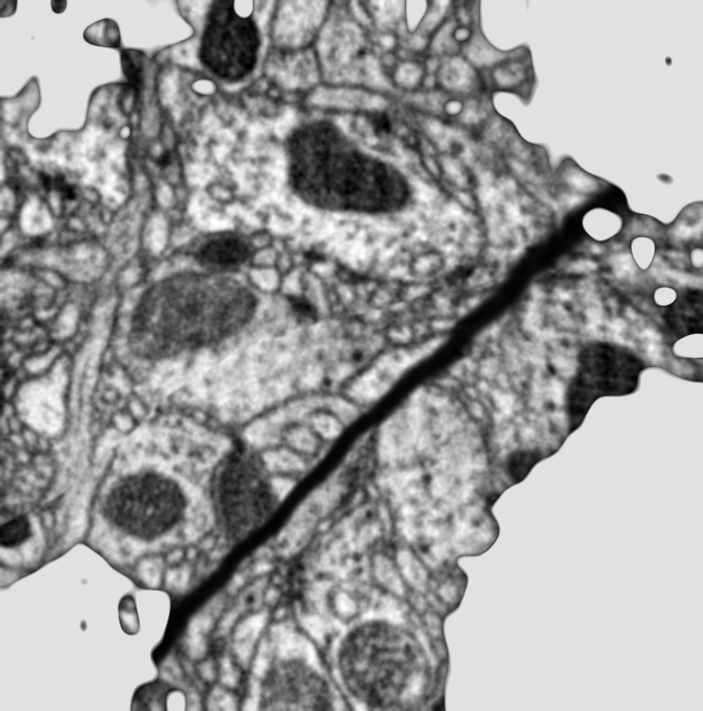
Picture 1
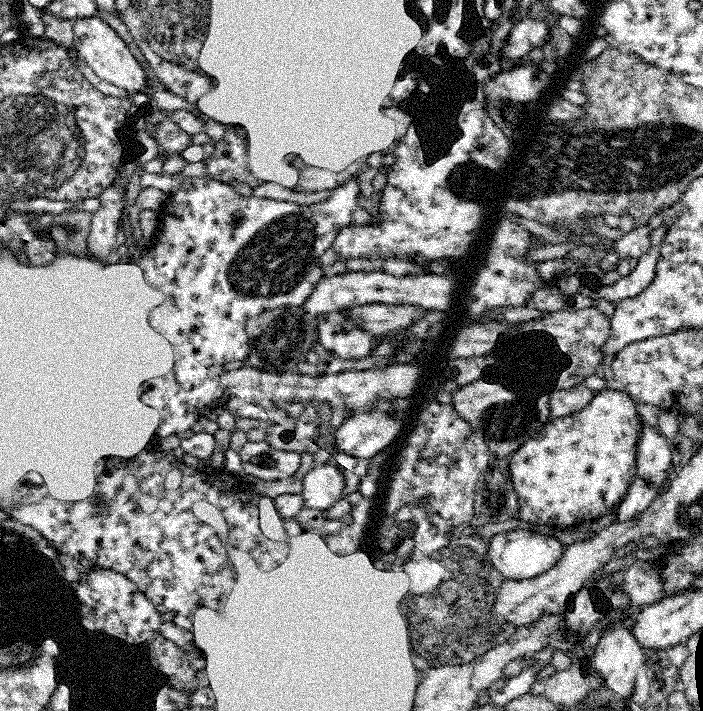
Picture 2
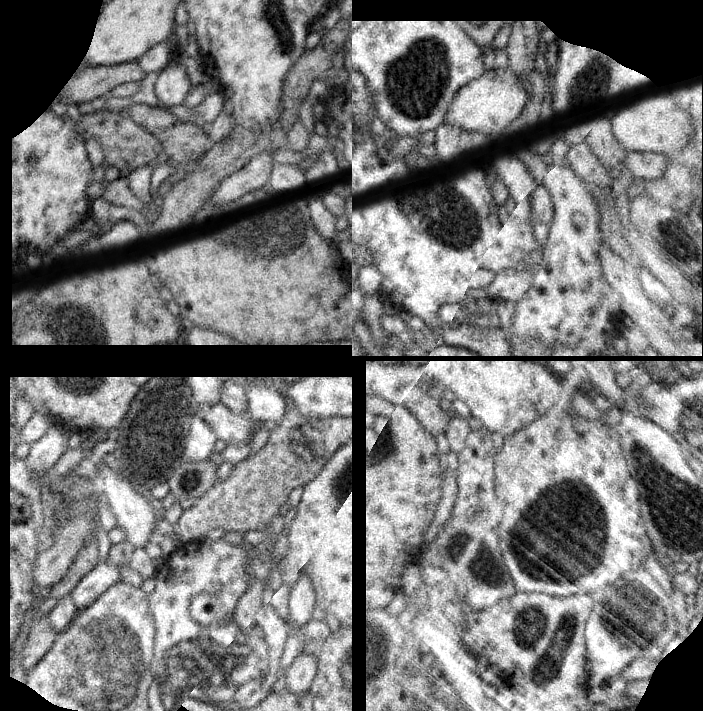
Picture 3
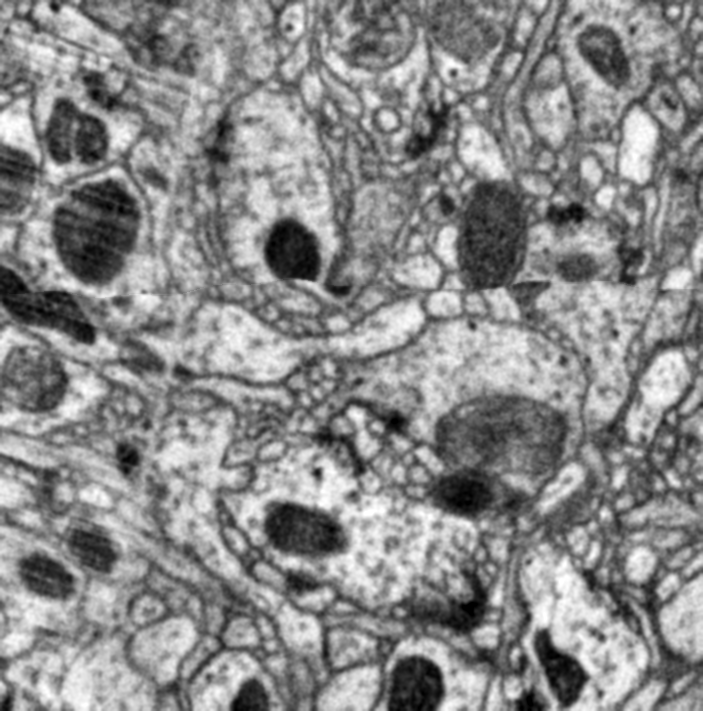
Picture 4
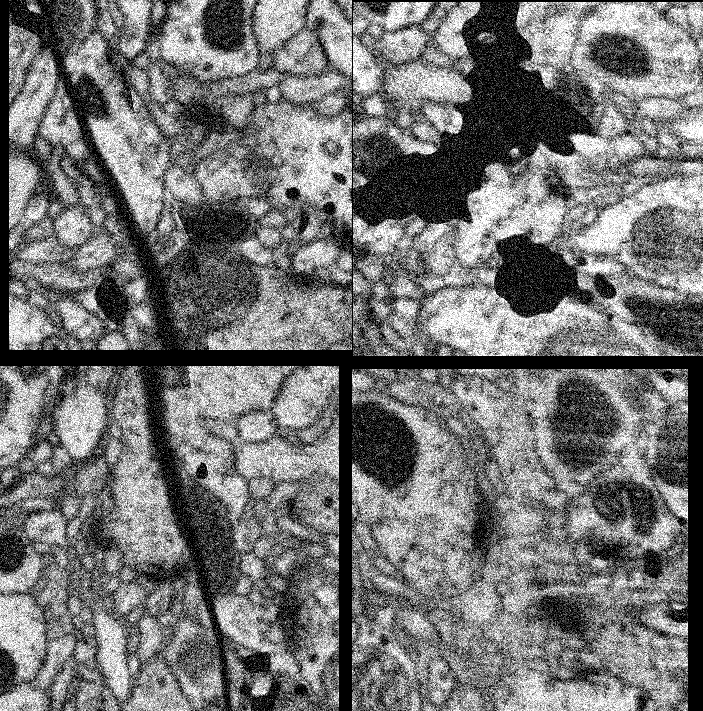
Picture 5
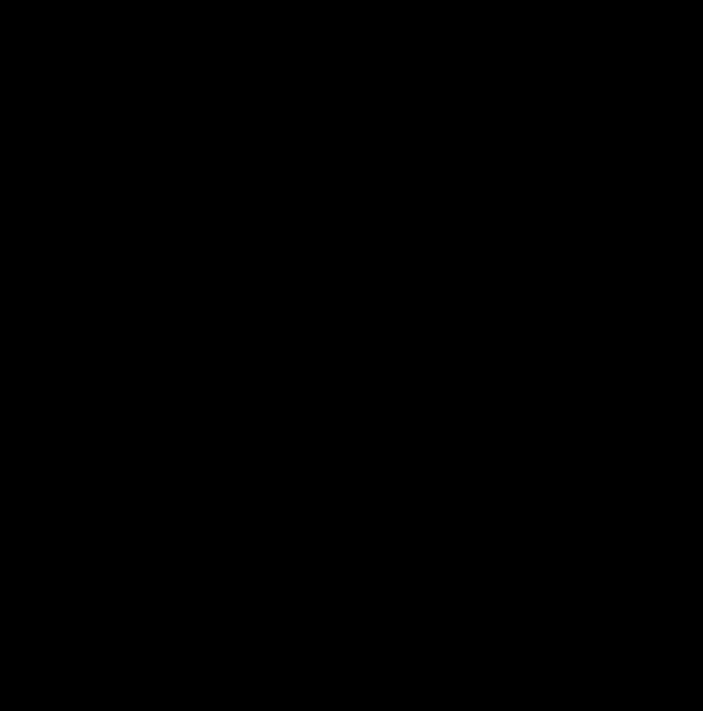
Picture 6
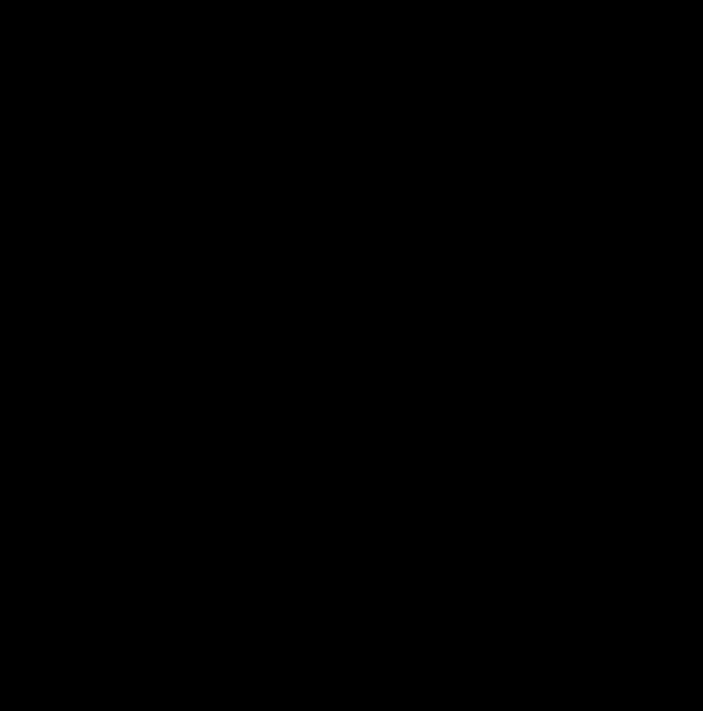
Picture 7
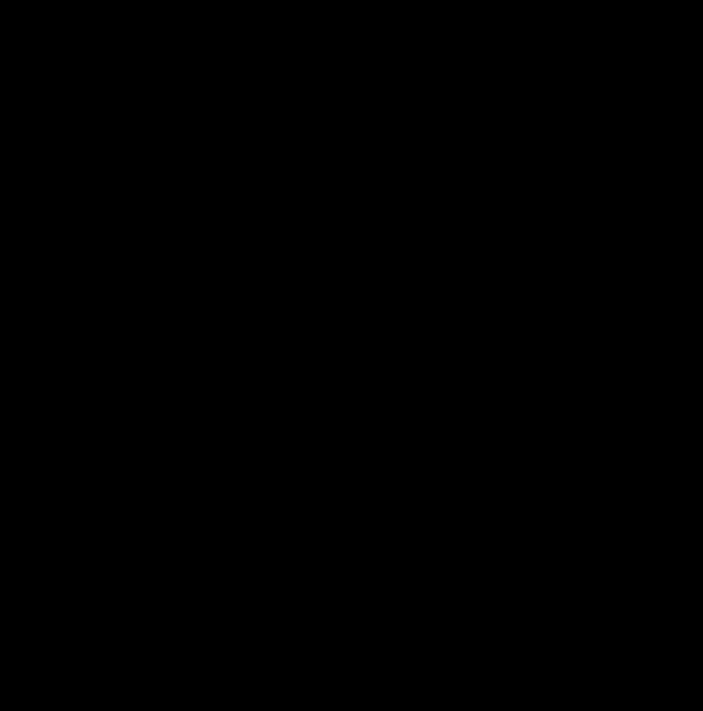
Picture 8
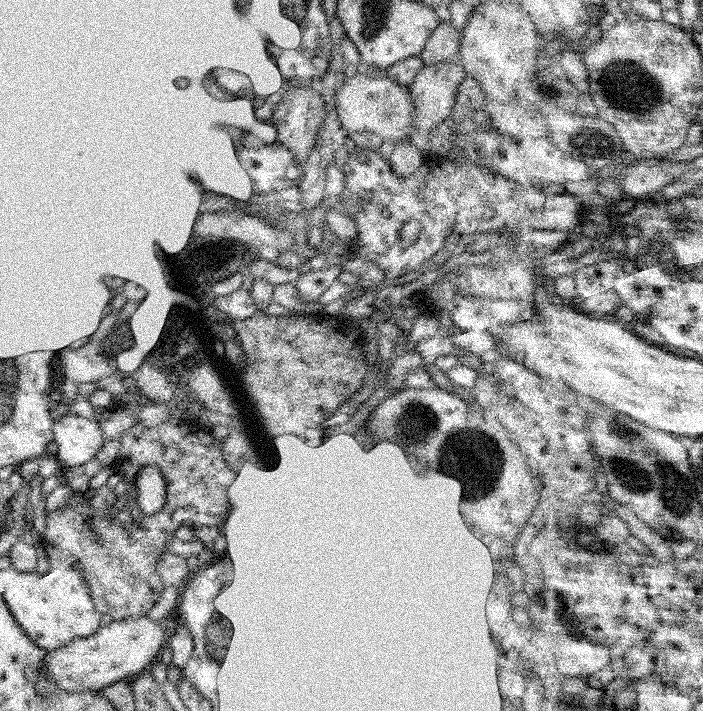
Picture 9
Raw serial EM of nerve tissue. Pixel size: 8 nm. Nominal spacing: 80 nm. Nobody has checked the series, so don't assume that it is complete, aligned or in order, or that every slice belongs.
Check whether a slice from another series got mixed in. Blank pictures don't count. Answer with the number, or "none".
2

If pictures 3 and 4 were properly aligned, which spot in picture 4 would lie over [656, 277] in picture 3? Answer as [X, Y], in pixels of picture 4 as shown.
[106, 511]

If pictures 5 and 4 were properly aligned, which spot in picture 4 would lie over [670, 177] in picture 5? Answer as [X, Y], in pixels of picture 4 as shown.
[16, 441]

